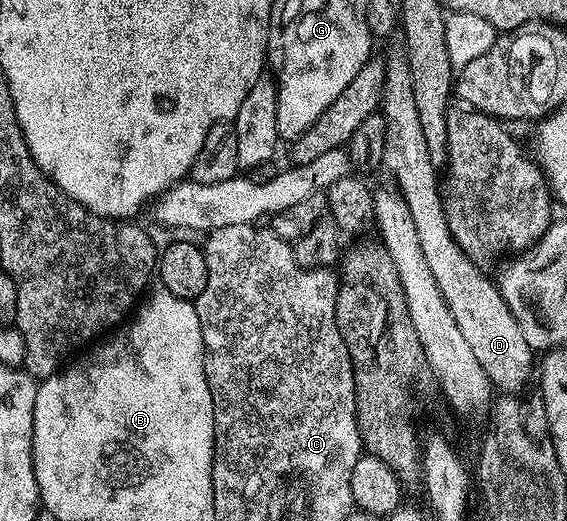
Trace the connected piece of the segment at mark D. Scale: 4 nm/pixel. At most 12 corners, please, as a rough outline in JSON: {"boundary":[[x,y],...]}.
{"boundary":[[387,59],[384,166],[455,325],[501,393],[535,353],[453,239],[409,60]]}

